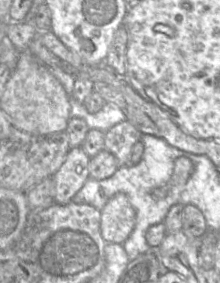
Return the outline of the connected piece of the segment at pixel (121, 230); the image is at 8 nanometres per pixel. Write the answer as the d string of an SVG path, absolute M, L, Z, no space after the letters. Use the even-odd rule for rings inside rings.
M125 193L113 195L101 210L100 229L107 243L123 244L133 232L136 212Z

